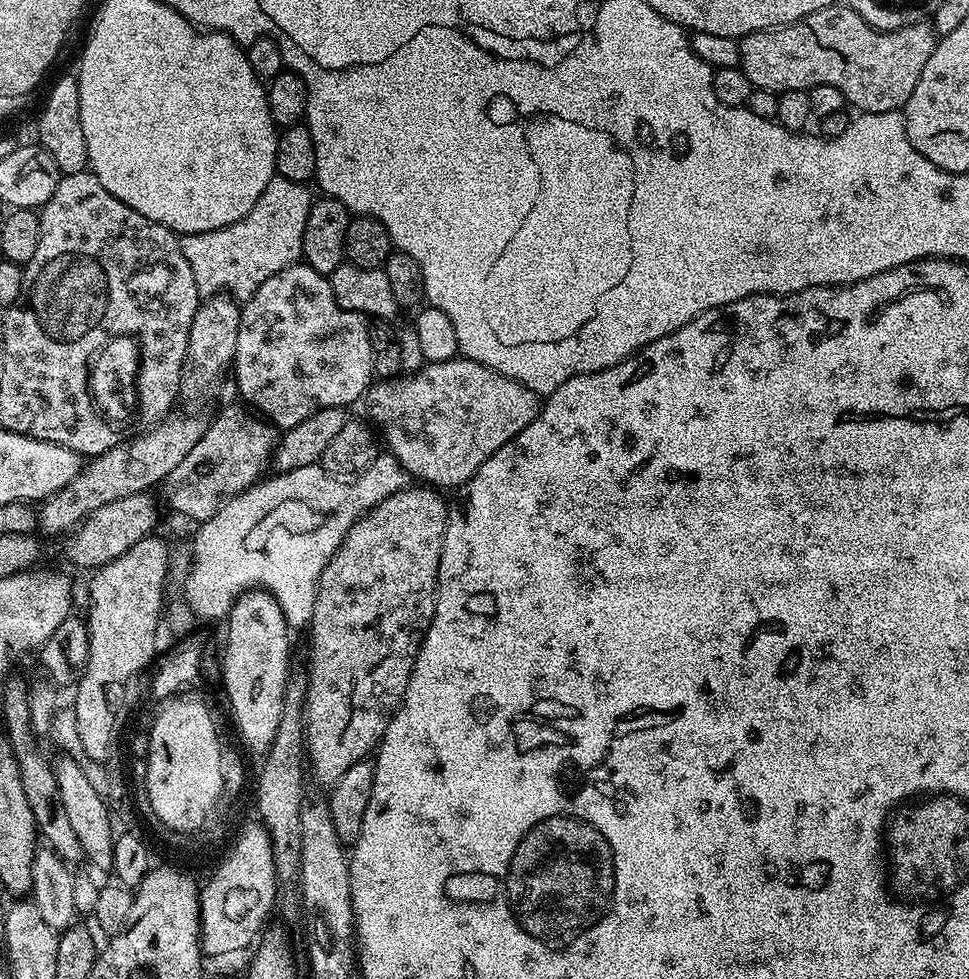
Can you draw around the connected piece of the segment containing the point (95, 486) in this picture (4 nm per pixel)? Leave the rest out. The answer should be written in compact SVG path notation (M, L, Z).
M184 414L188 416L169 415L160 421L155 428L148 429L143 434L137 434L127 442L119 444L116 448L106 450L100 456L93 456L81 467L80 473L68 483L62 490L58 490L55 496L49 496L38 508L38 528L39 531L49 532L56 536L59 532L71 533L73 529L83 522L92 511L98 510L100 506L105 506L108 502L114 502L115 499L126 498L127 495L137 495L140 492L148 492L160 486L168 474L184 458L190 450L194 449L198 440L202 438L206 427L206 420L200 414Z

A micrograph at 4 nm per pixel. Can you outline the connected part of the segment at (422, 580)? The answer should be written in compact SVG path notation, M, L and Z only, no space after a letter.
M409 486L396 492L390 498L374 505L369 512L365 512L359 520L355 520L346 534L346 538L340 544L340 548L332 556L332 561L326 566L326 570L320 575L316 583L316 601L314 602L314 614L310 631L312 631L312 669L306 672L306 756L310 761L310 776L325 786L333 786L342 778L342 774L350 766L363 761L379 745L384 737L384 731L388 729L388 723L396 709L400 707L400 699L404 696L406 686L410 682L412 667L416 661L416 651L424 640L424 634L428 631L430 622L436 613L436 579L440 569L440 555L444 545L444 531L448 525L449 505L444 505L444 500L439 491L431 486Z

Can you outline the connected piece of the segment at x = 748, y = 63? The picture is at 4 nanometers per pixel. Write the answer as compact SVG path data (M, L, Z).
M847 6L823 8L806 19L780 28L767 28L739 37L739 67L750 78L753 89L761 88L777 94L786 90L807 90L818 86L834 86L842 90L845 101L861 113L895 112L903 109L914 94L922 66L930 62L930 54L936 49L938 33L931 23L907 24L889 32L880 32L864 21L854 9Z

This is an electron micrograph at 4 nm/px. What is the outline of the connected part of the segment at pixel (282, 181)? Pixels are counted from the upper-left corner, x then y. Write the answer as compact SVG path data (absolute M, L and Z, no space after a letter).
M275 175L271 182L266 186L266 190L262 190L262 198L258 198L258 202L254 202L254 210L250 210L250 214L246 214L246 218L242 218L238 222L234 222L230 226L222 226L222 230L210 230L206 234L190 234L189 236L180 236L180 249L182 254L186 254L186 262L190 262L190 270L194 270L194 282L198 286L201 297L219 296L221 294L230 294L232 299L237 302L248 300L254 294L254 290L258 290L258 286L262 286L262 282L266 282L266 278L270 278L274 274L278 274L282 270L286 270L290 265L297 263L303 257L302 250L302 234L306 230L306 218L312 209L314 199L313 193L308 193L309 189L305 185L298 182L290 182L286 178Z

